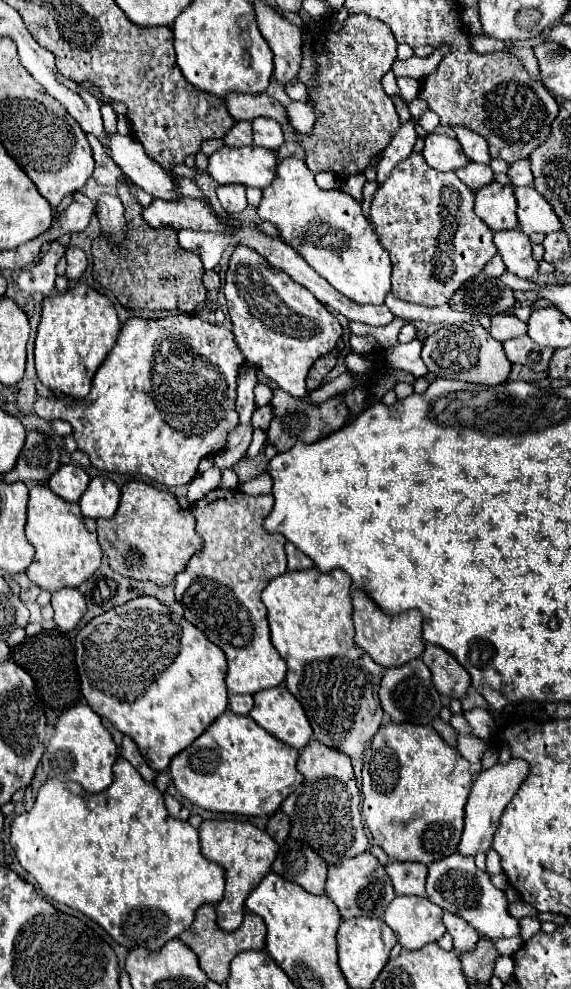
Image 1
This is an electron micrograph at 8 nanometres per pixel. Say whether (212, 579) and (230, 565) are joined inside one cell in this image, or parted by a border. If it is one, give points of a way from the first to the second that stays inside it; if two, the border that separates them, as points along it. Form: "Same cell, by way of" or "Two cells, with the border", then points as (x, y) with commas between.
Same cell, by way of (218, 567)

